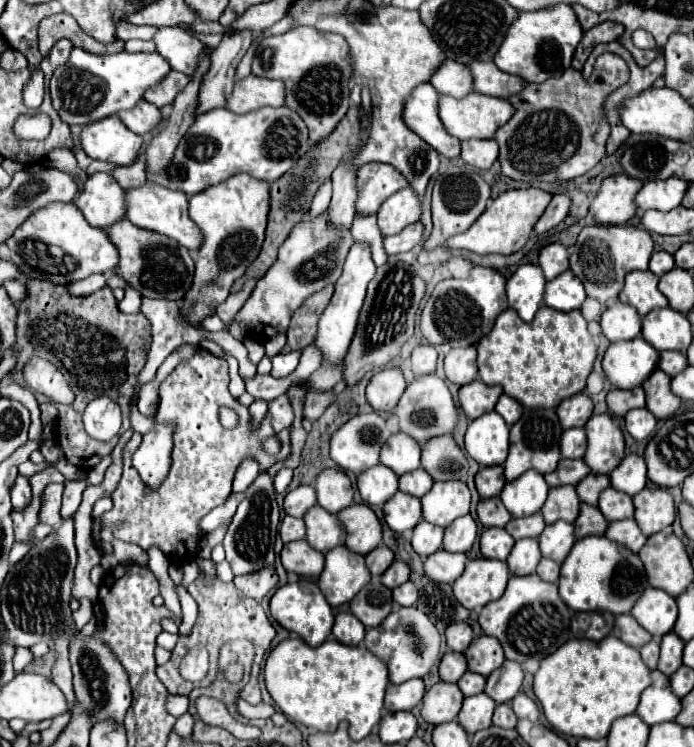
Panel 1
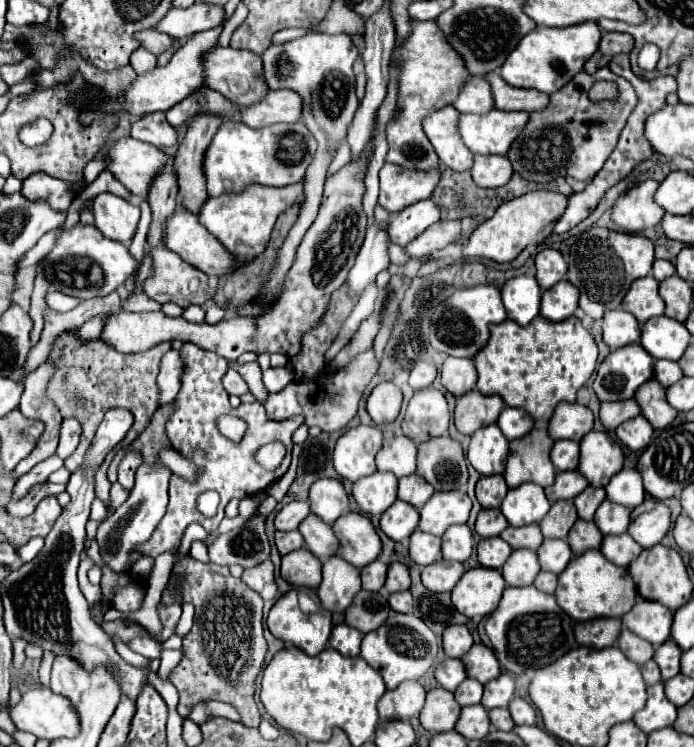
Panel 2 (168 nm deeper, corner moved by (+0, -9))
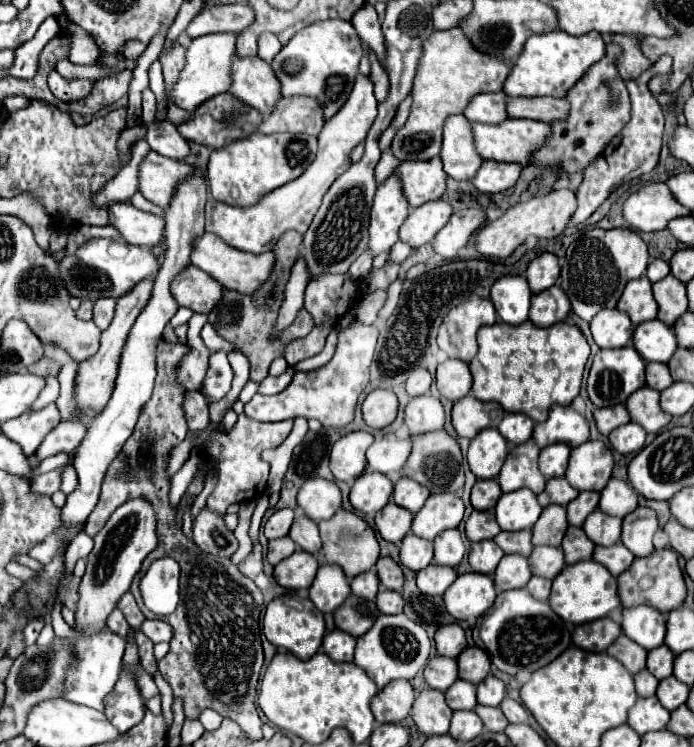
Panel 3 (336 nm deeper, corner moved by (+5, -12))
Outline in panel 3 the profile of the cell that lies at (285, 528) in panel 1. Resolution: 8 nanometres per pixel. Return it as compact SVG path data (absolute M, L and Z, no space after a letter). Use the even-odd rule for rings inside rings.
M288 536L286 538L280 538L280 540L270 540L268 552L266 552L266 560L272 566L276 566L280 560L288 558L294 550L296 550L296 544L292 544L292 540Z

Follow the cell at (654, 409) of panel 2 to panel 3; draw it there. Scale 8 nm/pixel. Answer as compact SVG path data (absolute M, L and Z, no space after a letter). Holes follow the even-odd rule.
M640 388L636 390L628 400L626 400L626 408L630 412L630 418L640 424L646 432L660 432L670 420L672 416L668 416L660 404L658 404L658 396L660 392L654 388Z

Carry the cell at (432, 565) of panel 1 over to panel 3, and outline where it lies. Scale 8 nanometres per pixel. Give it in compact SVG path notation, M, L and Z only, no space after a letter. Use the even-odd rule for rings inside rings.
M430 564L428 568L418 572L418 588L428 596L442 596L448 586L456 580L456 570L448 566Z

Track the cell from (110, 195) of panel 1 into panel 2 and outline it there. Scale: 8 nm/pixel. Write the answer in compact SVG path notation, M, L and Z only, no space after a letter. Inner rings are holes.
M101 193L93 199L91 213L95 217L95 227L109 239L127 243L133 239L137 221L139 221L139 207L133 207L123 197L113 193Z

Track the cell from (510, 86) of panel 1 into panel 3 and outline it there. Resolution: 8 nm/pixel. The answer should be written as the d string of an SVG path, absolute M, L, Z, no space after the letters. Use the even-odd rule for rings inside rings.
M508 98L510 118L532 118L540 122L556 122L568 118L566 98Z

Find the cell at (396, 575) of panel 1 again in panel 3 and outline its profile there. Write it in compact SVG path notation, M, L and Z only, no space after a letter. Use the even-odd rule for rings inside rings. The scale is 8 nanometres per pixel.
M378 558L376 568L378 568L378 578L384 588L402 590L402 584L404 584L402 568L392 558Z

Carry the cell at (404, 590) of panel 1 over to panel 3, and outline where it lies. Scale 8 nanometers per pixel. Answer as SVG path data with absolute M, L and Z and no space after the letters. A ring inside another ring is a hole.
M380 590L378 598L376 598L376 606L382 614L400 614L404 608L404 600L400 596L400 592L394 590Z

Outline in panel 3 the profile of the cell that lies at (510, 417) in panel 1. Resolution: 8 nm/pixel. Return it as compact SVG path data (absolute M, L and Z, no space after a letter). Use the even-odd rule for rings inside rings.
M506 414L498 430L510 444L524 444L524 440L532 438L534 422L524 414Z

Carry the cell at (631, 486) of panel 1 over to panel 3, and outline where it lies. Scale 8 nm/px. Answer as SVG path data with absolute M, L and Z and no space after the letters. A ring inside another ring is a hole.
M612 478L606 484L606 488L600 492L600 504L598 504L598 508L604 514L608 514L608 516L624 518L626 514L634 512L636 506L638 506L638 494L624 480Z

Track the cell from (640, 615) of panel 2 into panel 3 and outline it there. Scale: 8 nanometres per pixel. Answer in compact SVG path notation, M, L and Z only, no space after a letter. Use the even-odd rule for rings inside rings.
M648 606L624 608L622 630L636 644L640 644L646 650L652 650L664 642L666 620L658 610Z

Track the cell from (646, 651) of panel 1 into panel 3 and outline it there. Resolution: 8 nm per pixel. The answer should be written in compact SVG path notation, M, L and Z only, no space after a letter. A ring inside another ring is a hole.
M642 670L642 672L634 674L634 682L636 682L636 692L638 692L638 696L642 696L642 698L654 696L656 686L658 686L658 680L656 680L648 670Z

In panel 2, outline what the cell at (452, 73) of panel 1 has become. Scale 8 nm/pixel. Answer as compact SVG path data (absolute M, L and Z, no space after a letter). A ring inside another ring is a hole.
M469 77L453 101L459 113L487 113L493 109L493 97L489 83L483 77Z

